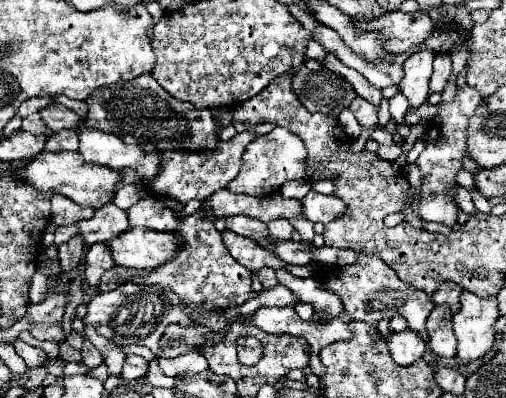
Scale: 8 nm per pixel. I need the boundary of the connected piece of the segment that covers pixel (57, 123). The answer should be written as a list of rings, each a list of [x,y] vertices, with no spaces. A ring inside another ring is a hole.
[[[53,103],[49,105],[47,109],[41,111],[41,117],[43,121],[57,133],[59,129],[77,129],[79,127],[79,115],[73,113],[71,109],[59,105],[59,103]]]

